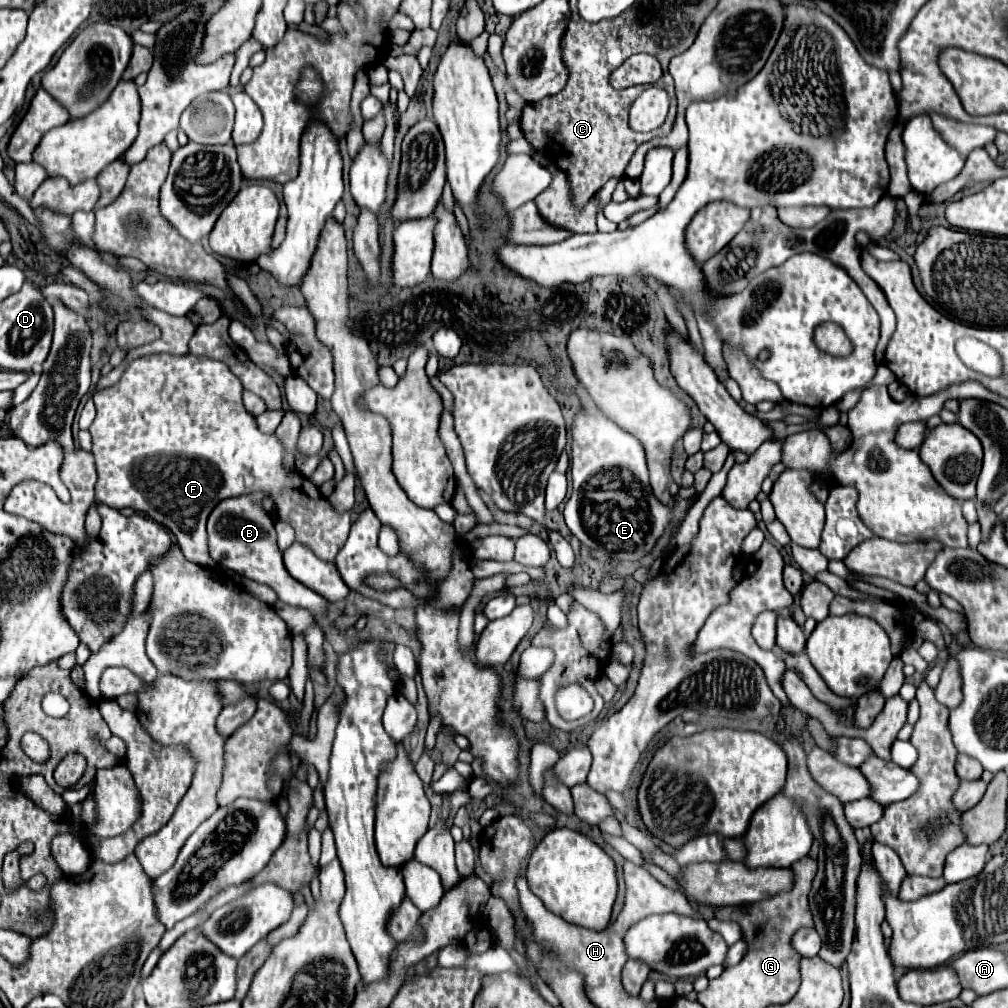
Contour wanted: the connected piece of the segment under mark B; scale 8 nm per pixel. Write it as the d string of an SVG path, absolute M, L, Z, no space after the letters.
M258 493L242 495L242 497L234 497L234 499L224 499L222 503L218 503L218 507L214 507L214 511L208 517L210 557L220 567L232 569L256 583L264 583L264 585L272 587L282 603L302 607L312 615L314 625L310 625L304 631L304 639L308 643L308 655L312 657L312 663L320 669L322 659L324 659L324 651L322 651L324 629L320 625L320 619L328 615L328 601L322 595L318 595L316 591L312 591L306 585L302 585L300 581L296 581L292 575L288 575L288 571L282 563L282 555L276 545L274 523L270 519L270 515L260 509L260 505L258 505L260 499L264 499L264 495L258 495Z

